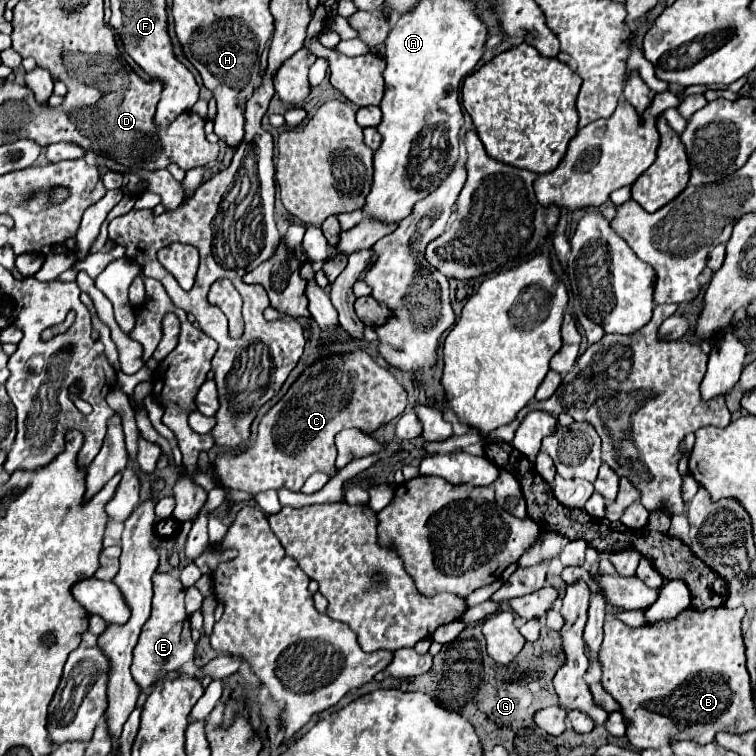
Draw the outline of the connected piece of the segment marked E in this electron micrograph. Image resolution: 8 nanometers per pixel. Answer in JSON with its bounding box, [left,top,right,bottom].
[132,573,194,689]

